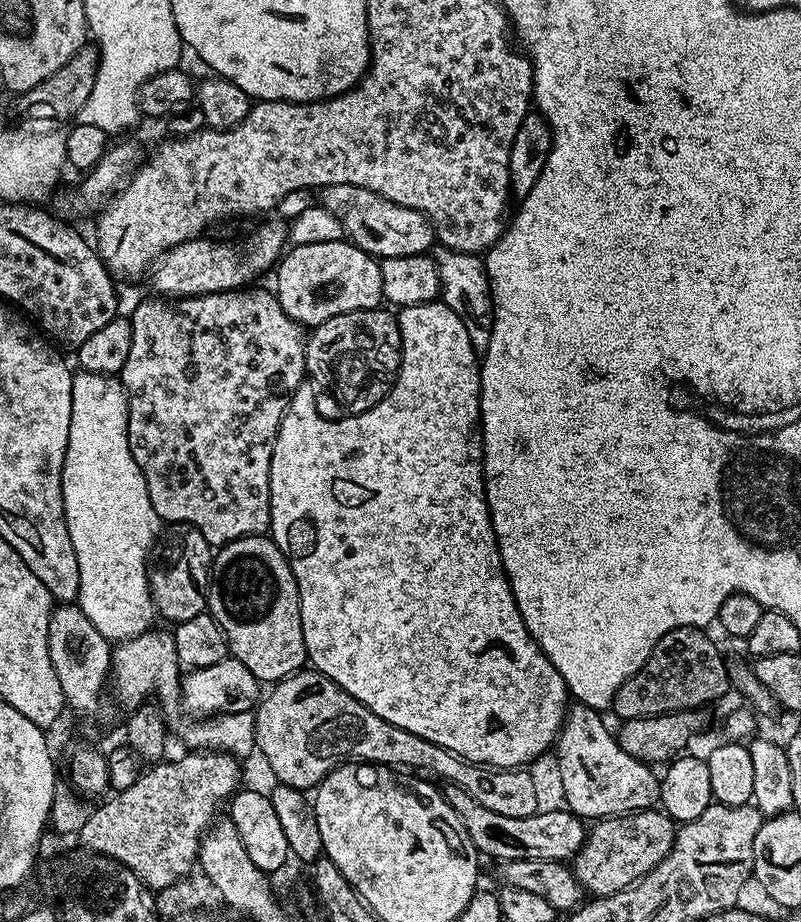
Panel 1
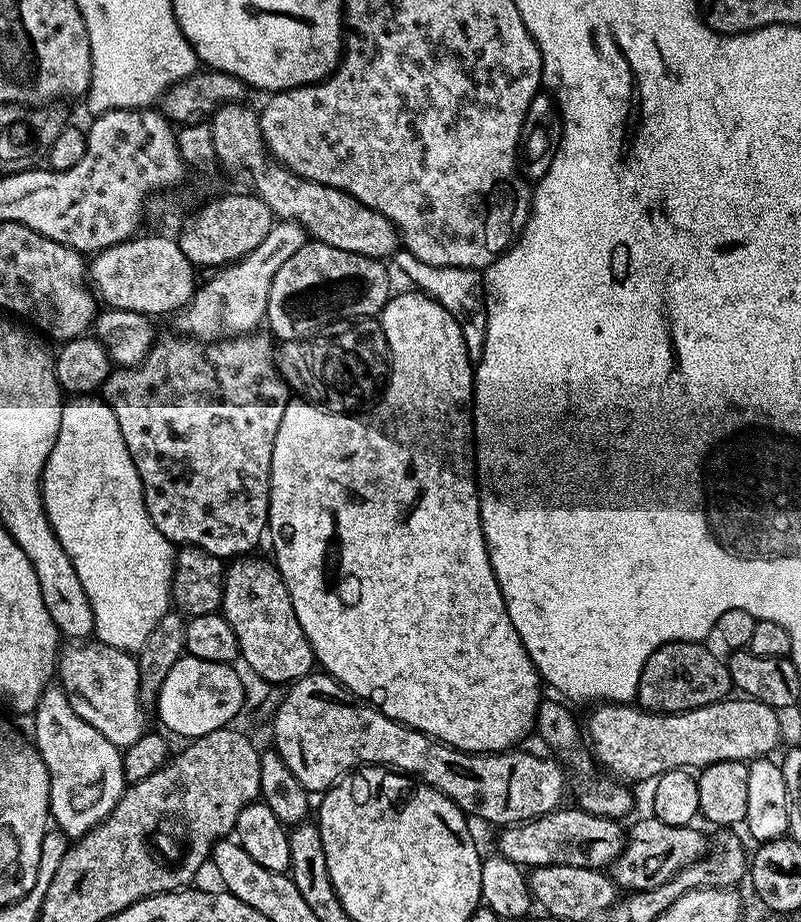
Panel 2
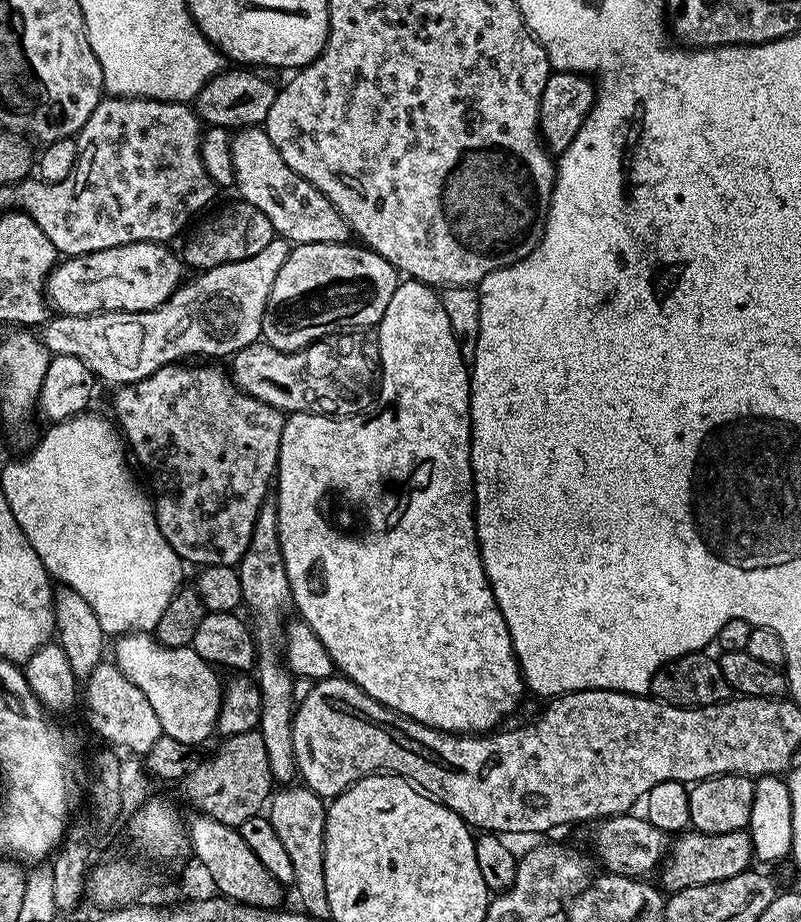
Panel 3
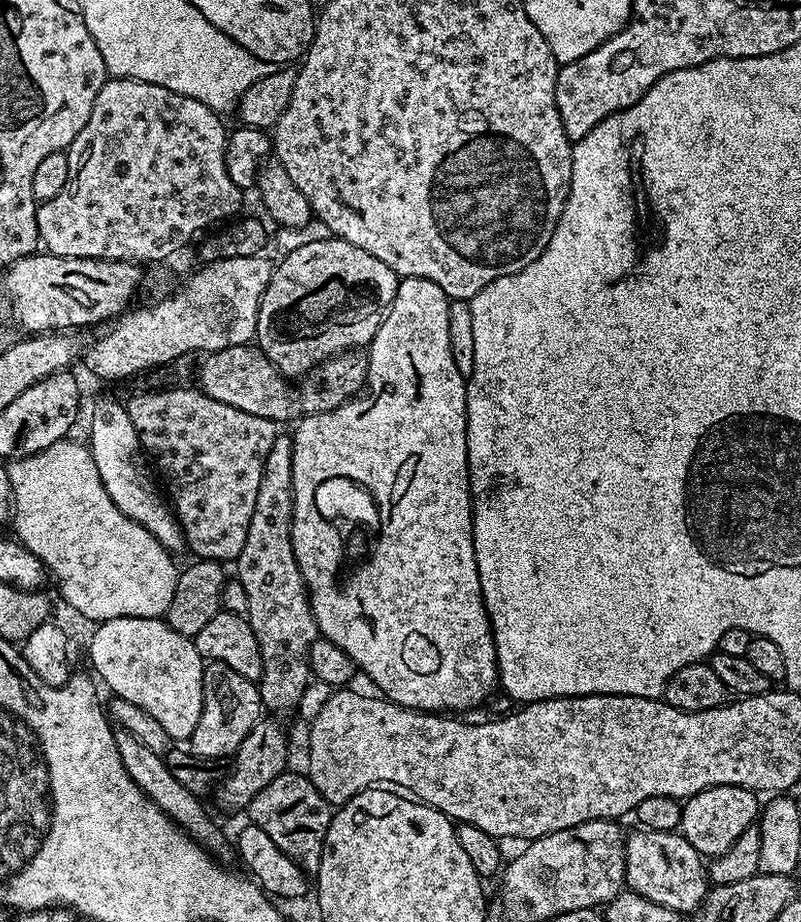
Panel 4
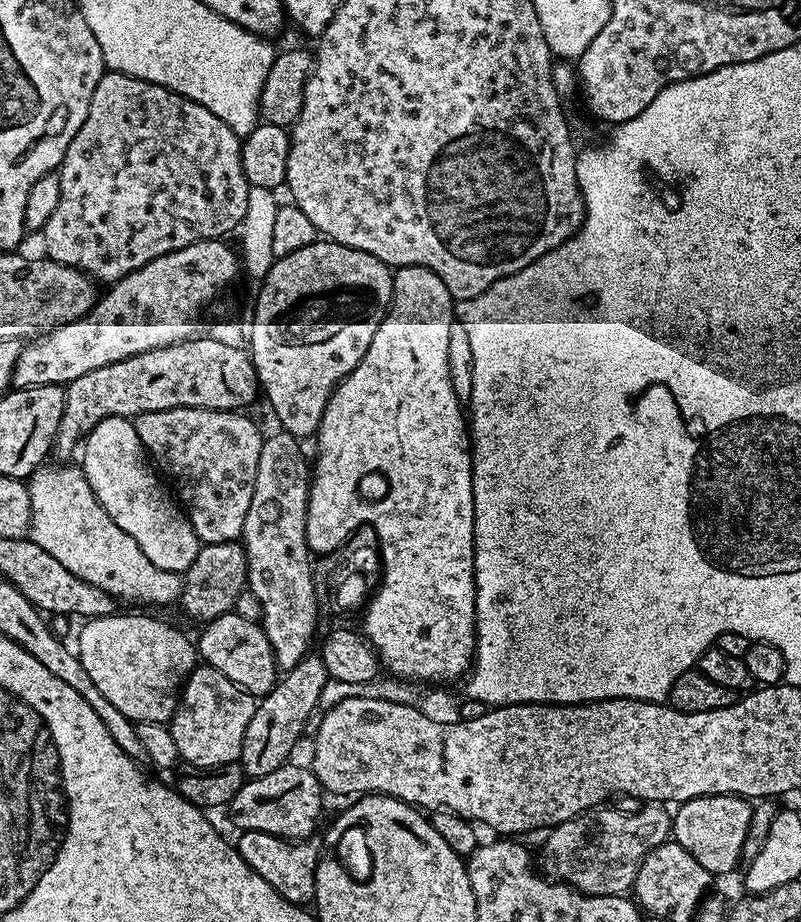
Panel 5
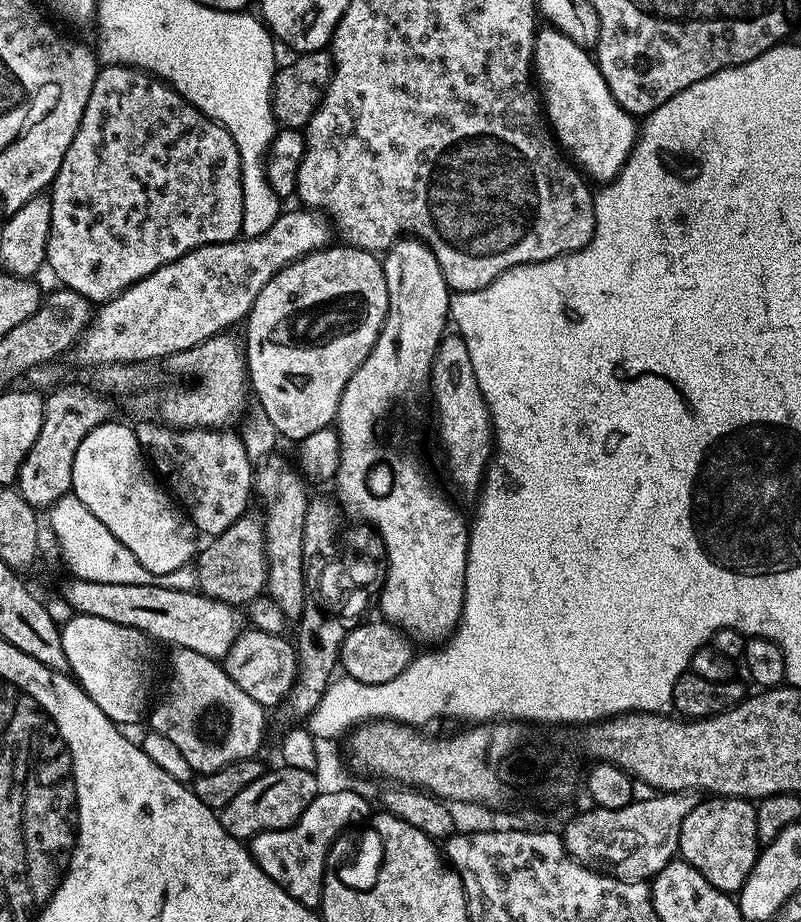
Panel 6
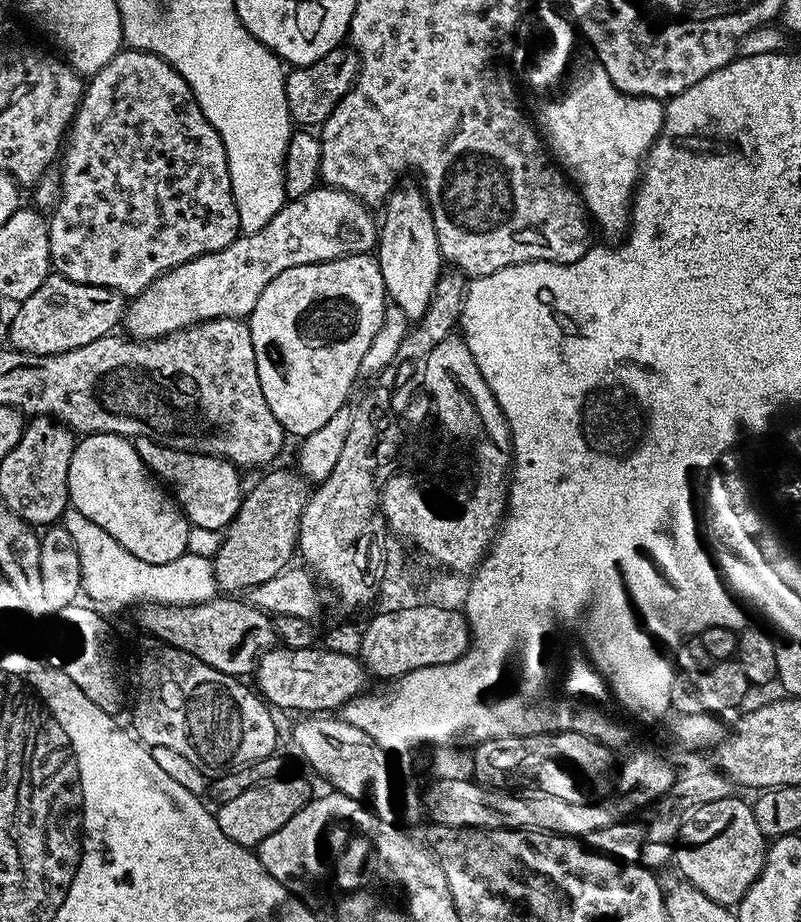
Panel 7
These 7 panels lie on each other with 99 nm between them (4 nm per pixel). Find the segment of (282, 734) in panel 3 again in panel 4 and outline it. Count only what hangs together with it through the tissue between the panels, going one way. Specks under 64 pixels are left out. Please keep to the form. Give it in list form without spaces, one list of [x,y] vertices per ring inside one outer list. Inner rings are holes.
[[[282,432],[276,436],[266,456],[245,545],[234,561],[236,578],[242,582],[247,594],[246,619],[262,655],[262,674],[257,680],[260,703],[272,714],[299,707],[305,686],[310,683],[309,650],[320,636],[305,580],[294,558],[292,518],[293,442],[291,435]]]

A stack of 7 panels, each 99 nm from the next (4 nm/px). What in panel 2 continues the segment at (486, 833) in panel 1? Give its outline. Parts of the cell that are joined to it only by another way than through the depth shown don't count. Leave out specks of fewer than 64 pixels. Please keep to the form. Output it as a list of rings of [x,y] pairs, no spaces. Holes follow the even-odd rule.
[[[561,806],[555,812],[525,820],[523,824],[507,825],[496,840],[495,851],[528,870],[551,864],[604,870],[624,849],[626,832],[620,826],[619,819],[598,817],[584,812],[579,806]]]

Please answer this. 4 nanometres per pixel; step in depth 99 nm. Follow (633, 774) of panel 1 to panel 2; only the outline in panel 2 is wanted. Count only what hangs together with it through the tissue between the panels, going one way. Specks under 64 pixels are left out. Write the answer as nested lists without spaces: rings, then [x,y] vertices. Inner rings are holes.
[[[543,699],[539,706],[539,713],[536,716],[536,734],[554,752],[561,761],[567,766],[569,775],[574,776],[577,786],[580,788],[580,796],[576,800],[577,805],[584,812],[592,813],[598,817],[610,817],[612,819],[625,819],[625,815],[631,810],[634,800],[629,792],[629,787],[623,783],[605,776],[602,778],[596,775],[596,762],[593,755],[582,745],[579,744],[580,736],[574,730],[574,718],[571,710],[562,706],[559,699]],[[557,700],[557,701],[556,701]],[[560,702],[560,703],[559,703]],[[562,758],[563,759],[562,759]],[[596,767],[596,768],[595,768]]]

